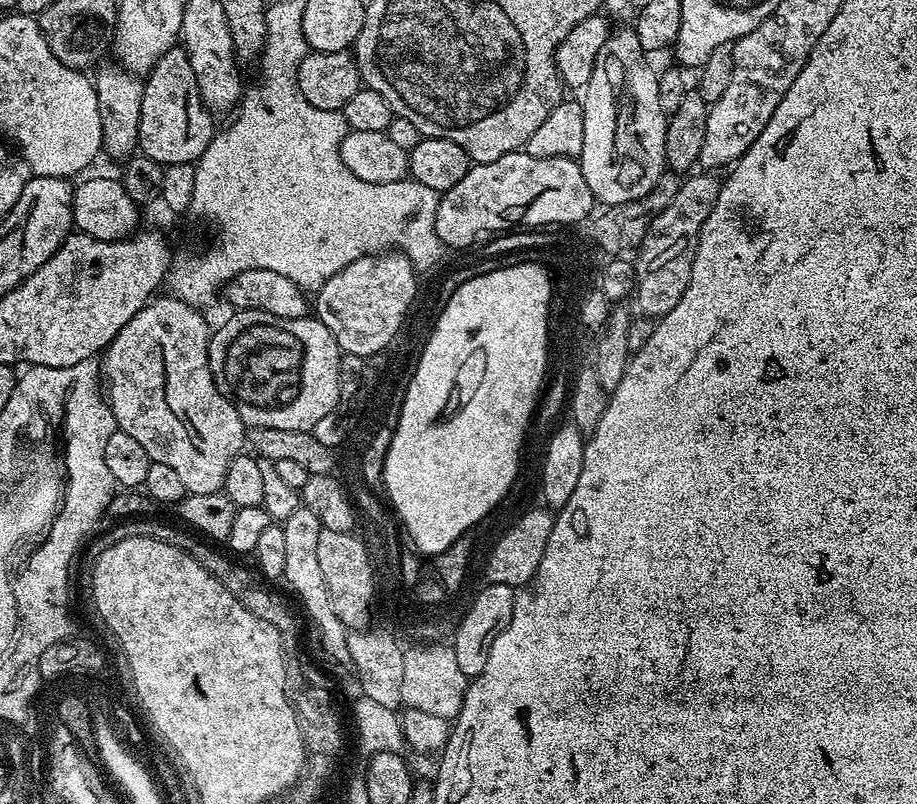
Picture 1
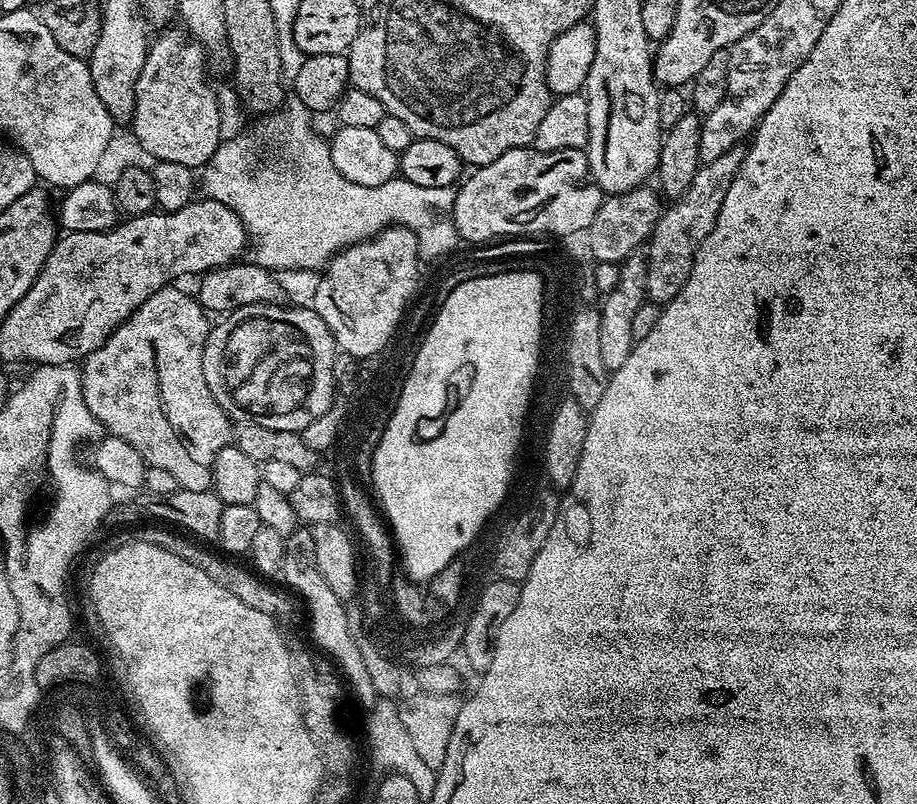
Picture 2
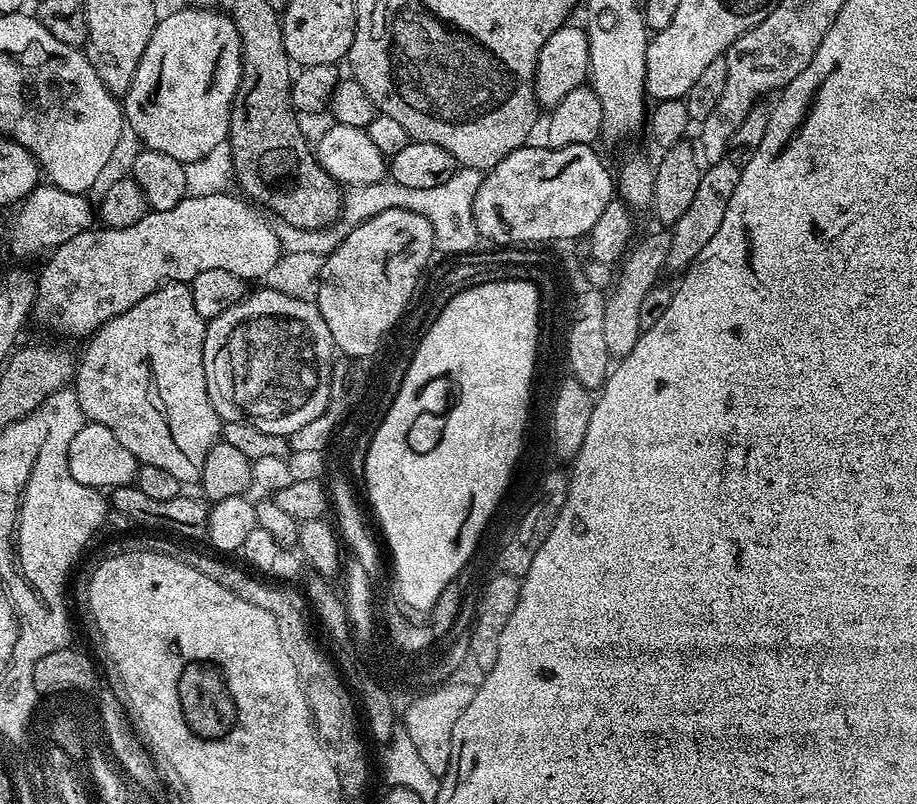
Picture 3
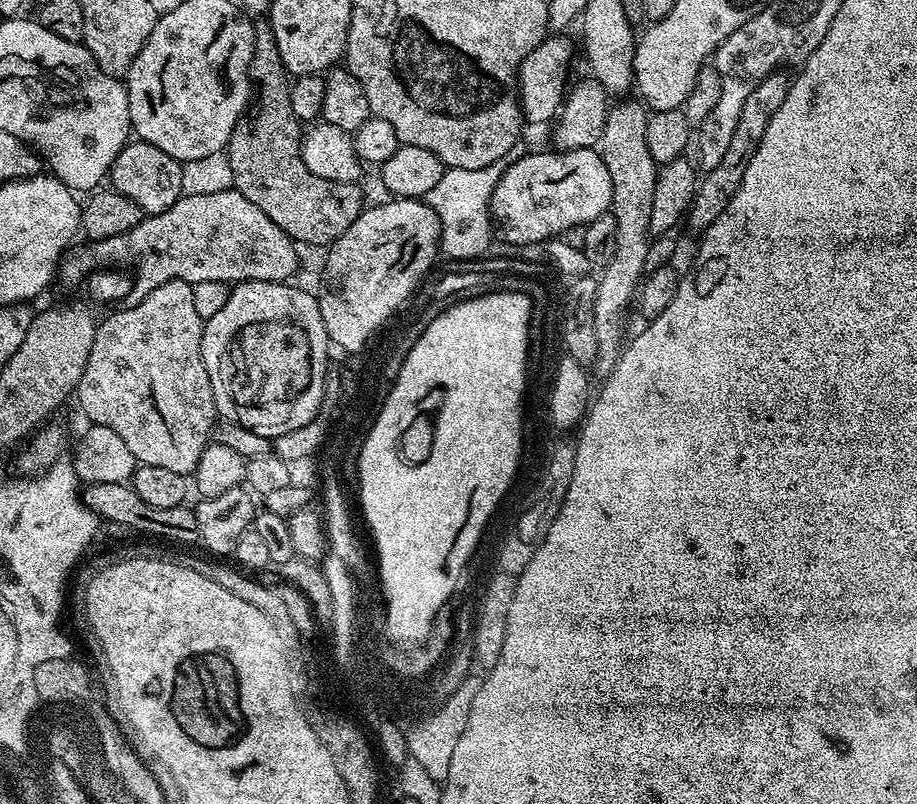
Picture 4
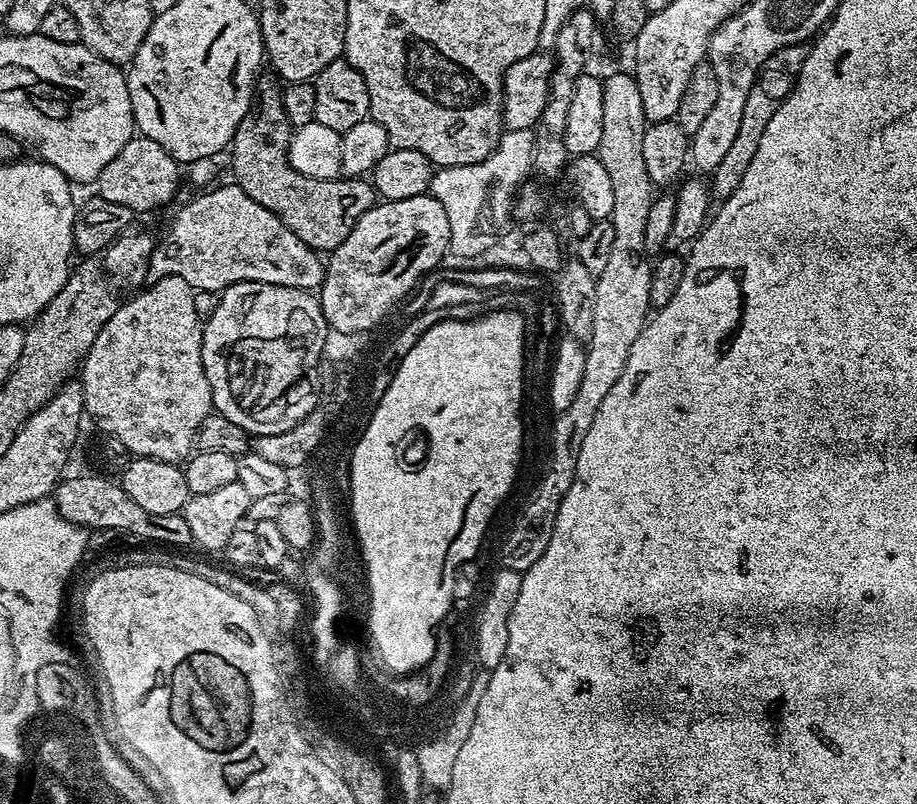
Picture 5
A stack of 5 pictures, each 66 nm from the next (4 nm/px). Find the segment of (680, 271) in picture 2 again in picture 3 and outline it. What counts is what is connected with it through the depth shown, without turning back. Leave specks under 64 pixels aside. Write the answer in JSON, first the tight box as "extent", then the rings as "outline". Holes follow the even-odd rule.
{"extent":[667,102,770,269],"outline":[[[761,102],[753,106],[750,114],[742,118],[742,126],[734,130],[734,138],[730,138],[728,151],[717,164],[707,165],[701,174],[698,190],[695,191],[694,200],[684,215],[678,218],[676,224],[671,225],[667,267],[687,269],[694,258],[714,238],[718,225],[726,215],[726,206],[730,206],[730,197],[738,187],[738,178],[742,178],[742,170],[746,170],[746,162],[754,158],[754,150],[762,142],[762,134],[766,134],[766,126],[770,122],[770,108],[767,103]]]}

